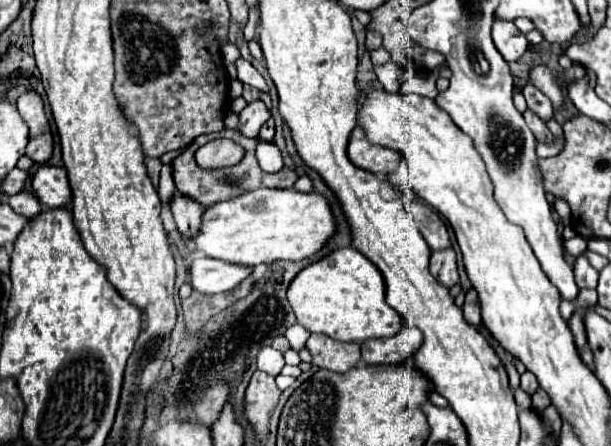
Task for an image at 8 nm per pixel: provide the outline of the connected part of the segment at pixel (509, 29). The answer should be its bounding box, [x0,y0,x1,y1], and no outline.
[491,21,529,63]

